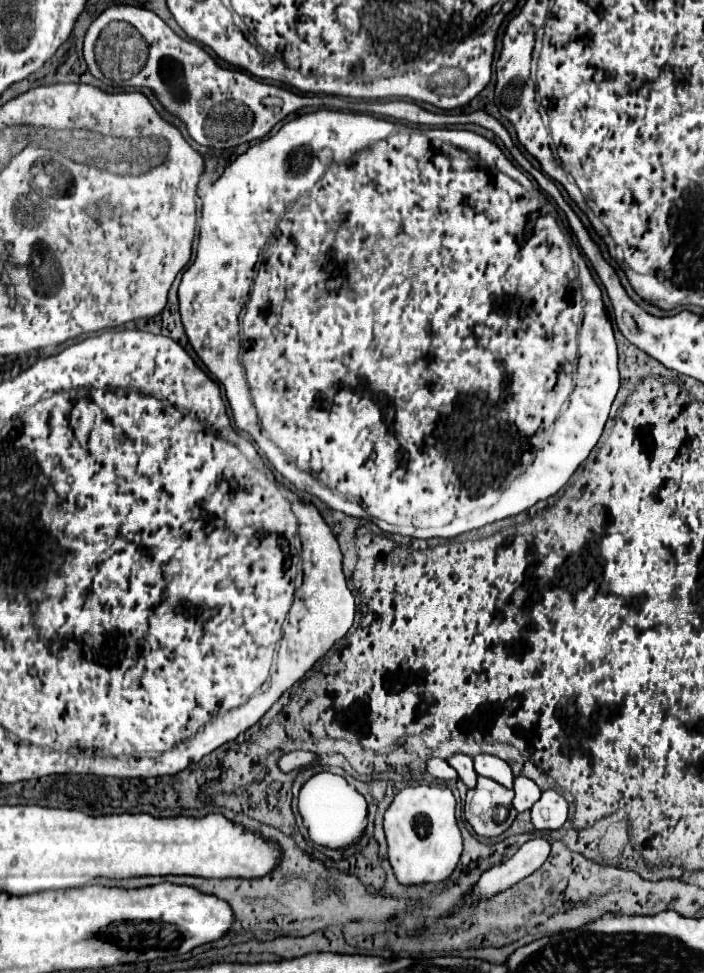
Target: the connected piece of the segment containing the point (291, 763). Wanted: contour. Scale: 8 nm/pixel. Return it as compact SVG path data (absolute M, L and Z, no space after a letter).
M293 750L293 752L285 752L281 754L281 758L277 760L277 766L283 772L291 772L295 768L301 766L309 766L313 760L317 760L317 756L313 752L303 752L303 750Z

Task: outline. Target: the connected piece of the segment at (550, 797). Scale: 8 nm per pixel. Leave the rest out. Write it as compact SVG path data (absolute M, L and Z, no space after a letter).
M545 790L531 808L531 822L537 830L557 830L567 820L567 800L557 790Z

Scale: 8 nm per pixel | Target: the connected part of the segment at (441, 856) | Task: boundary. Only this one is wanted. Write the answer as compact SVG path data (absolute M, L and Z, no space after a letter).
M407 786L383 816L389 862L401 884L445 880L459 862L463 840L455 820L455 796L445 786Z

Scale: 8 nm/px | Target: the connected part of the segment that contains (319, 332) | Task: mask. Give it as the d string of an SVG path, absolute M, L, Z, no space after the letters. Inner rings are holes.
M316 110L293 118L275 136L261 140L237 156L203 198L195 262L185 270L179 284L179 314L195 354L217 382L223 384L237 428L257 442L259 452L285 482L293 484L295 490L321 498L333 510L371 520L387 534L451 539L495 520L516 516L565 486L577 466L595 448L609 418L619 390L617 344L613 326L605 314L601 290L579 251L571 250L572 238L555 216L553 204L493 142L467 130L435 128L429 136L429 128L411 128L407 124L395 128L397 124L371 114ZM325 148L331 152L333 162L345 162L327 166L319 158L319 152ZM243 308L241 336L245 348L239 348L239 312Z

